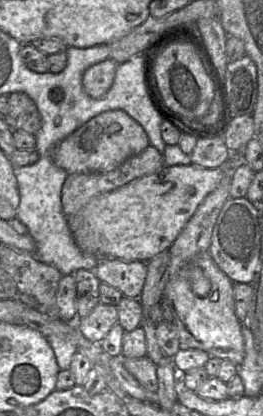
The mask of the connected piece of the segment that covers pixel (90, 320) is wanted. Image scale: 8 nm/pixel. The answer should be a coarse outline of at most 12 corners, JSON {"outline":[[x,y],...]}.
{"outline":[[98,303],[76,327],[100,344],[117,323],[117,307]]}

